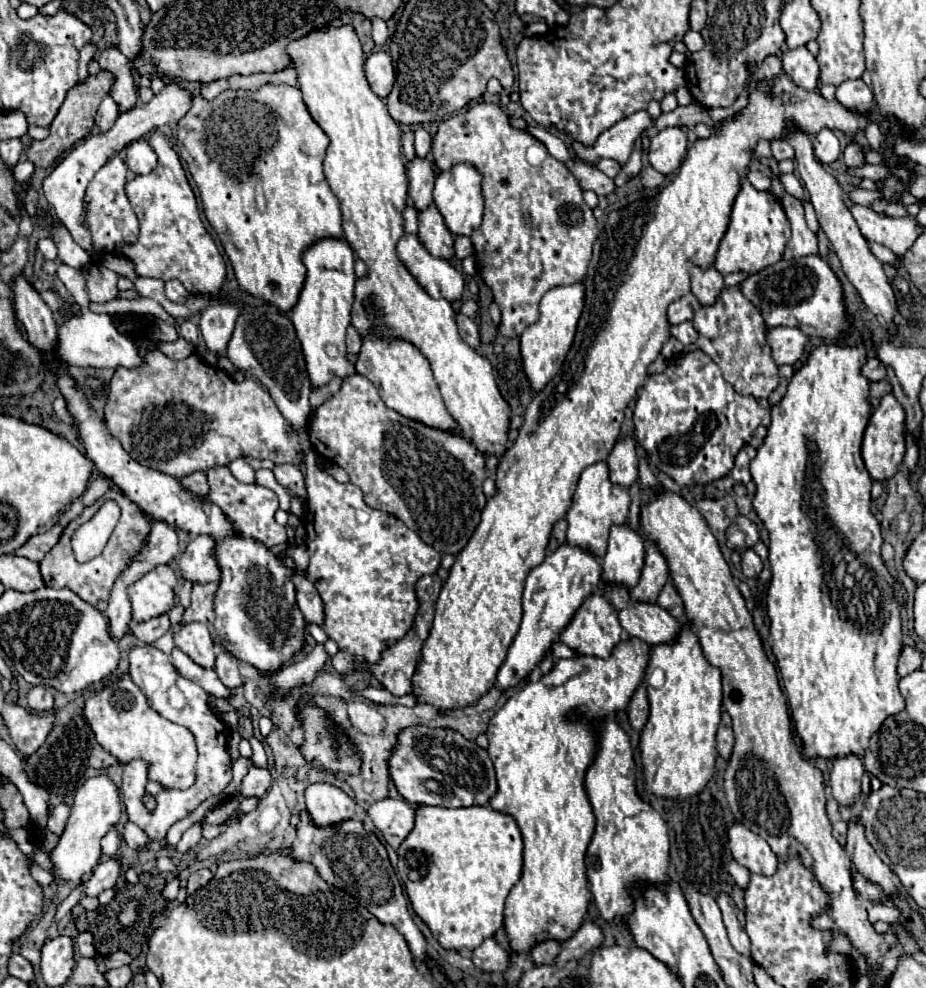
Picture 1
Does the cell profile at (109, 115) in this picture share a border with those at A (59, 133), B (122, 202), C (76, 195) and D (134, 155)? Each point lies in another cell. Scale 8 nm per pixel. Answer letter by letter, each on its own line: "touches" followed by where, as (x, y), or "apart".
A: touches (98, 107)
B: apart
C: touches (112, 125)
D: apart

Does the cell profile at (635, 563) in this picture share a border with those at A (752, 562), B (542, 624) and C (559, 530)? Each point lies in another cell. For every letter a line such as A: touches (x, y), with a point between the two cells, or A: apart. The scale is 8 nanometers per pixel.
A: apart
B: touches (602, 571)
C: apart

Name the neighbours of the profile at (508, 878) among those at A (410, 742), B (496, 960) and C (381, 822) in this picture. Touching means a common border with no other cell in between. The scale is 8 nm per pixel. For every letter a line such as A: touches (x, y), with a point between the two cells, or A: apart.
A: touches (451, 807)
B: touches (482, 942)
C: touches (411, 830)

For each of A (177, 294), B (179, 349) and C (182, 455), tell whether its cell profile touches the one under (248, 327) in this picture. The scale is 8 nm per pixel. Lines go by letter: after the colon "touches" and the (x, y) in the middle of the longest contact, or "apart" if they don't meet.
A: apart
B: apart
C: touches (276, 404)

